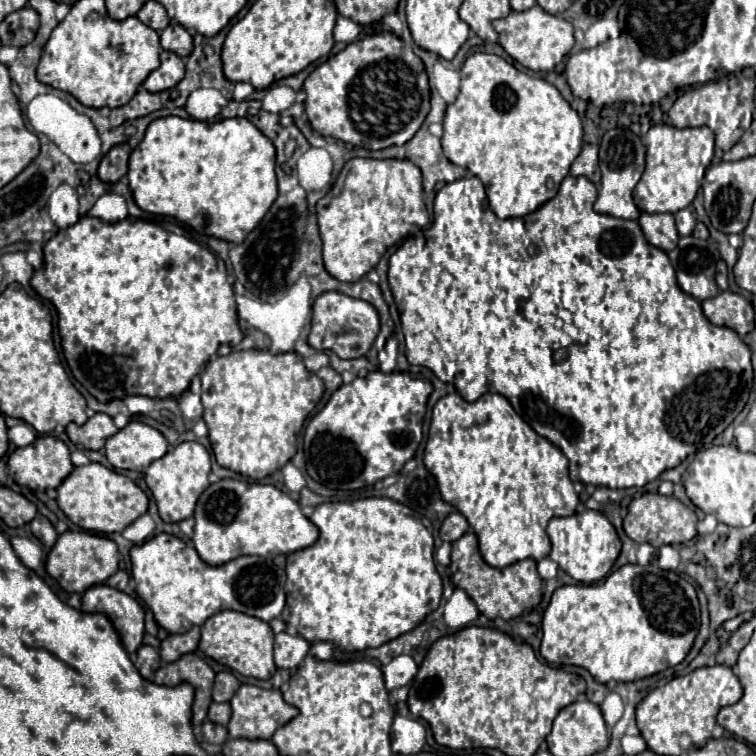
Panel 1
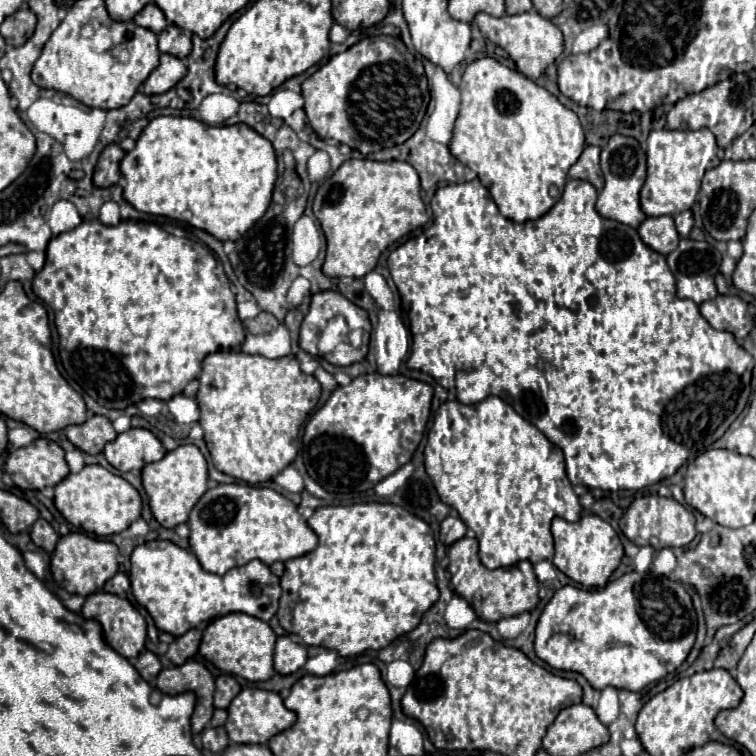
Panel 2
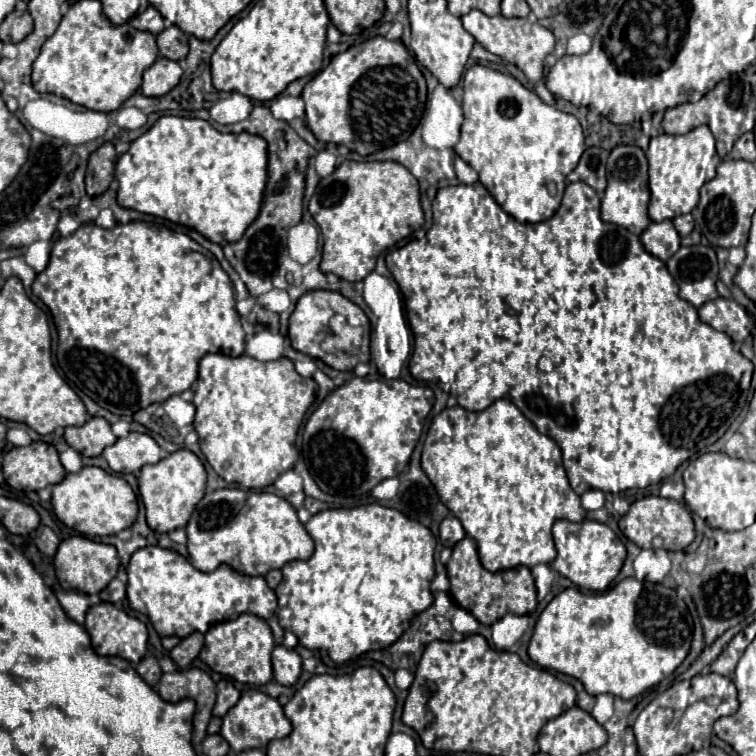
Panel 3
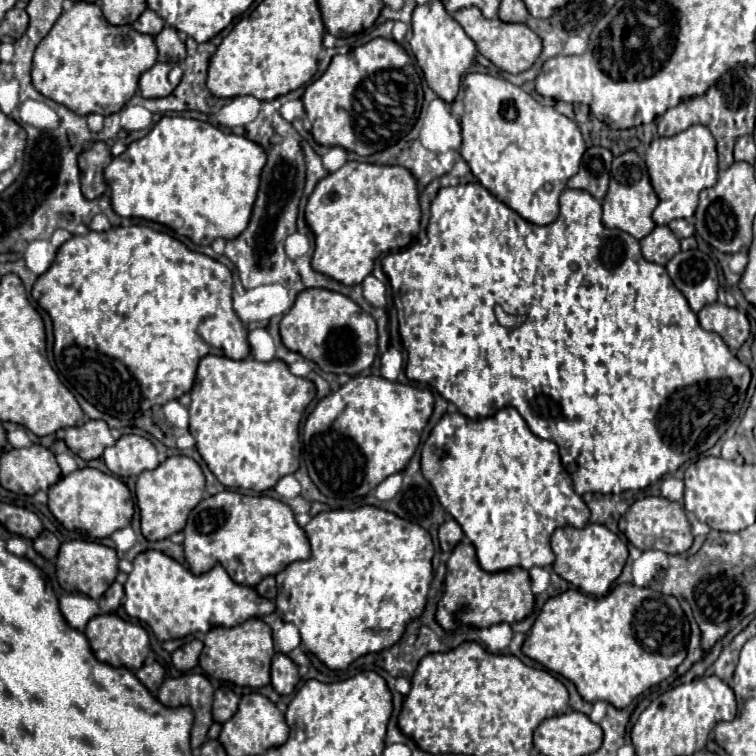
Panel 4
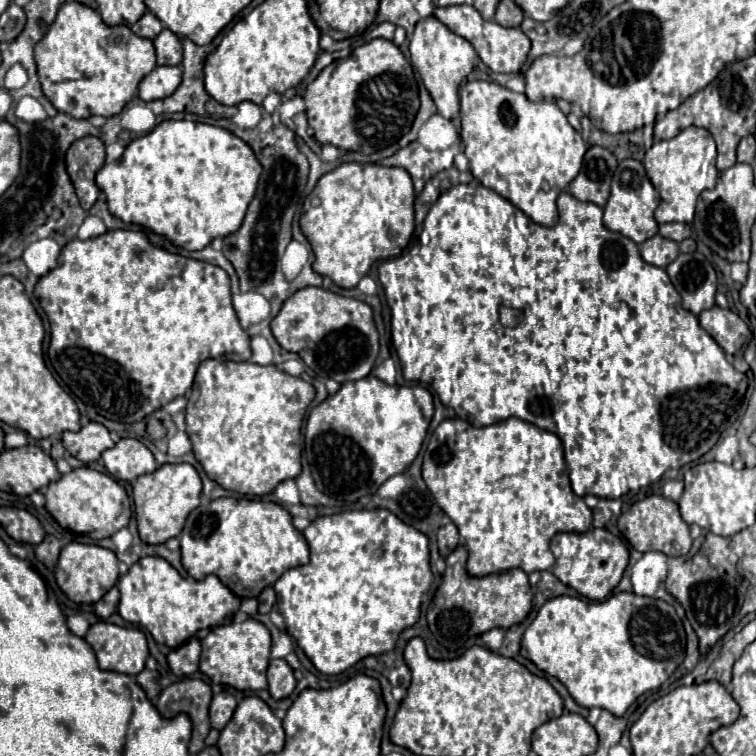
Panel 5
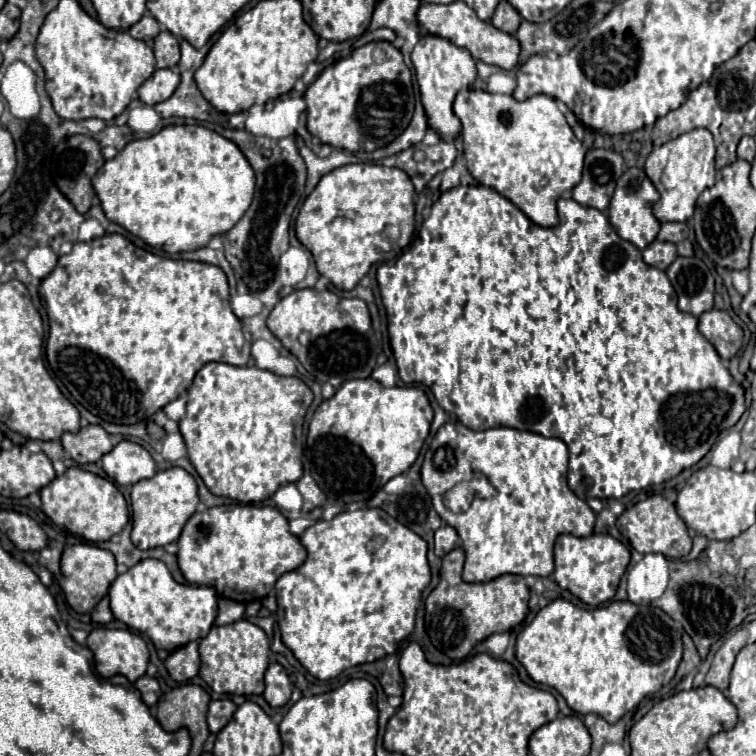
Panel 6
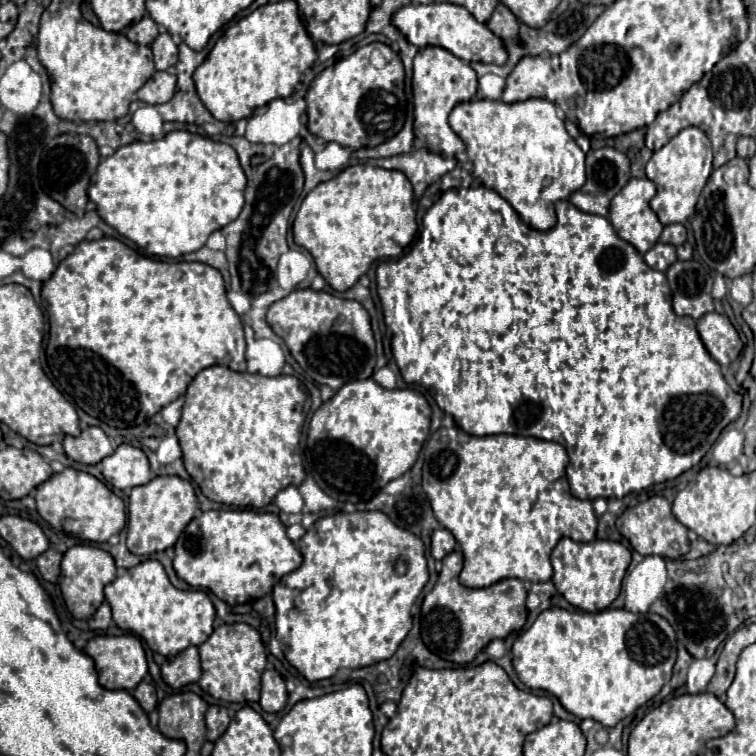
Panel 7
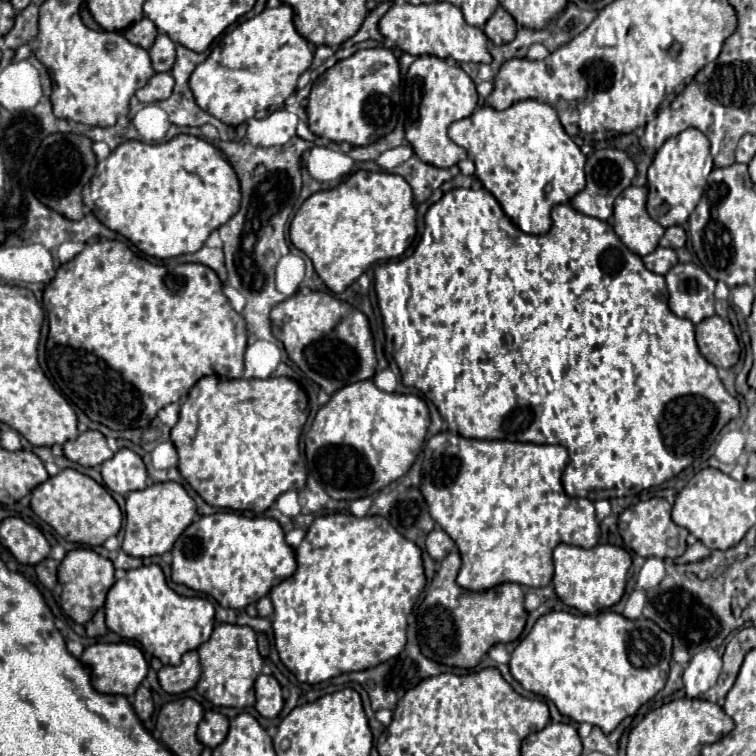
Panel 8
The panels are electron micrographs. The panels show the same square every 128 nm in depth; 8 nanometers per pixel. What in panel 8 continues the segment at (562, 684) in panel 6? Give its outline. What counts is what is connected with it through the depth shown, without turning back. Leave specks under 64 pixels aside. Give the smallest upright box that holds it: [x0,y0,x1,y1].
[510,612,672,734]

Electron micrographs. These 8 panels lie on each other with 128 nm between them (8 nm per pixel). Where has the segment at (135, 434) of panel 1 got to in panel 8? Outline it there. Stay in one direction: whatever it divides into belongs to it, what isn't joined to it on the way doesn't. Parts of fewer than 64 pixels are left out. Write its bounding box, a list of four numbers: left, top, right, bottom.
[100,448,148,494]

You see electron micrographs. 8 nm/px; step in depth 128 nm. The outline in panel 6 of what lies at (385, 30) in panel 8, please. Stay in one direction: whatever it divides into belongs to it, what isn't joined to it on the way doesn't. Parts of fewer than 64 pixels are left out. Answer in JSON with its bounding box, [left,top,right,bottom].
[418,2,520,70]

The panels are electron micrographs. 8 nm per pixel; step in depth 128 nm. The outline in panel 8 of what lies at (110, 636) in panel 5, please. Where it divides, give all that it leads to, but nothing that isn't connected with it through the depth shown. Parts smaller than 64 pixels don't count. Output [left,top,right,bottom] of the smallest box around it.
[80,642,148,696]

